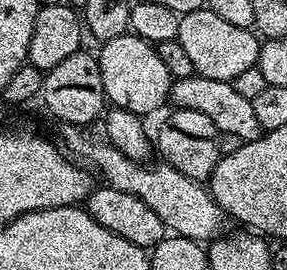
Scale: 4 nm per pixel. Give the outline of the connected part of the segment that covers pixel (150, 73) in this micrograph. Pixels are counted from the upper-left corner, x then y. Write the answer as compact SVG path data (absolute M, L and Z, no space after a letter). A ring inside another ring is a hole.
M128 31L117 35L117 39L102 42L98 48L103 95L114 108L147 115L157 112L163 104L168 104L173 78L156 46Z

